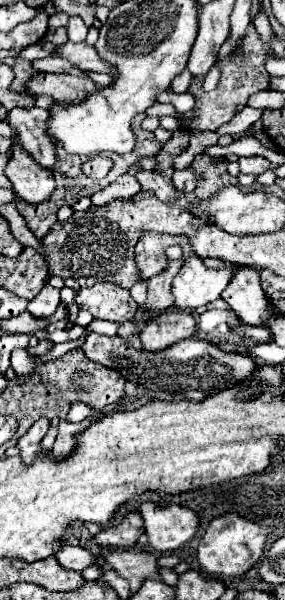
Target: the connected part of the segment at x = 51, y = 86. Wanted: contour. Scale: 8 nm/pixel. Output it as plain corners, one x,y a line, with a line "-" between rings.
37,72
27,84
25,90
31,96
51,96
55,100
77,100
91,90
97,90
95,82
85,76
73,74
51,74
51,72

